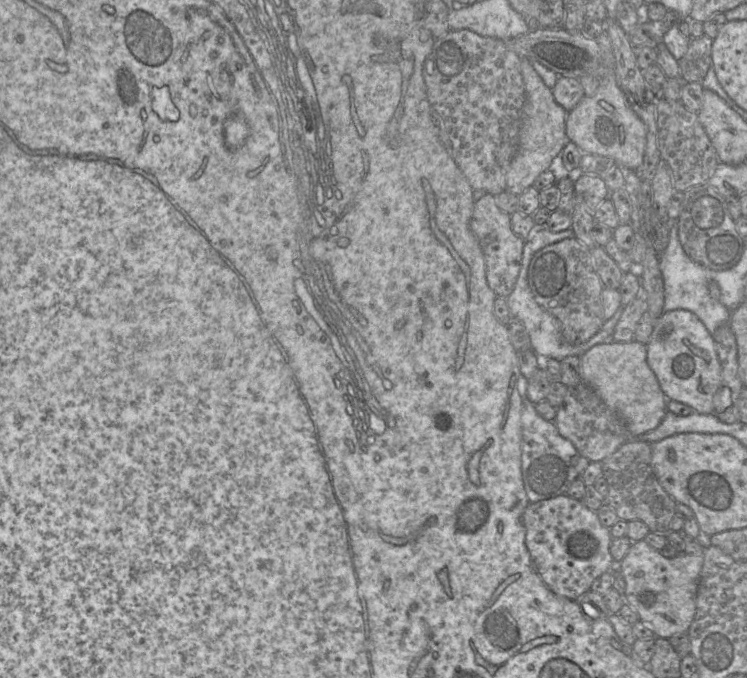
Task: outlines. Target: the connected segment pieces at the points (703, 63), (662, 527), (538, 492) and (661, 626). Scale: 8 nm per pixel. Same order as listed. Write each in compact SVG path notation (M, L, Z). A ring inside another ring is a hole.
M707 36L690 40L687 52L678 60L683 82L702 83L712 66L712 43Z
M631 439L600 463L602 476L608 483L608 493L603 503L611 506L619 519L640 520L648 526L650 532L658 534L666 535L671 531L670 522L677 512L677 502L661 486L654 473L650 443Z
M521 374L517 381L522 399L521 414L521 473L530 503L566 494L571 483L588 467L590 460L562 437L553 421L541 417L527 398L528 379Z
M644 540L632 542L620 562L620 571L626 584L624 600L635 609L640 621L647 623L657 637L670 638L676 633L687 632L696 612L702 566L702 555L682 553L666 558Z

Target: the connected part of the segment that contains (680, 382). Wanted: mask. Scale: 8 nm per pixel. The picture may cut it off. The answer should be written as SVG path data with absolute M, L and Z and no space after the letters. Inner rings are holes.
M675 309L657 318L647 344L647 363L668 400L684 403L699 414L713 414L714 395L721 383L721 364L712 334L697 315Z

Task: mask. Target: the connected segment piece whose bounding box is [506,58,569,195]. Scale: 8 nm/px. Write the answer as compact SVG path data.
M522 58L521 73L525 87L525 104L517 151L506 174L506 191L516 195L532 186L538 175L549 169L552 160L569 143L565 132L568 112L555 101L552 90L534 70L530 59Z

